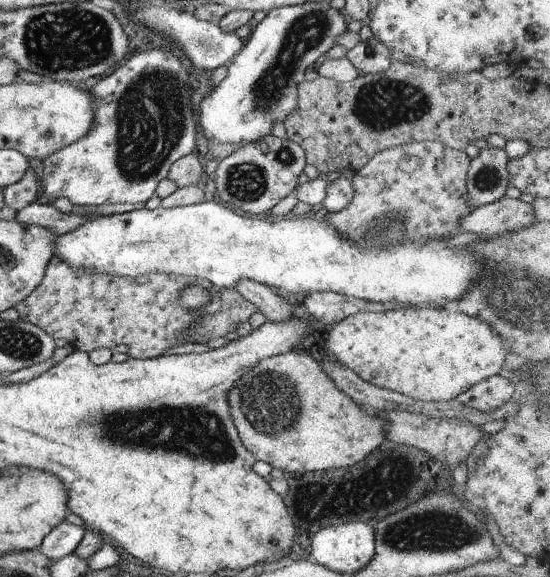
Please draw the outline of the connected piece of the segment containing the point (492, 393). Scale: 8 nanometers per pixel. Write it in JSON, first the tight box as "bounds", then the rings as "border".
{"bounds":[454,373,514,411],"border":[[[498,373],[471,385],[454,400],[478,411],[488,411],[499,408],[514,394],[513,383],[504,374]]]}

